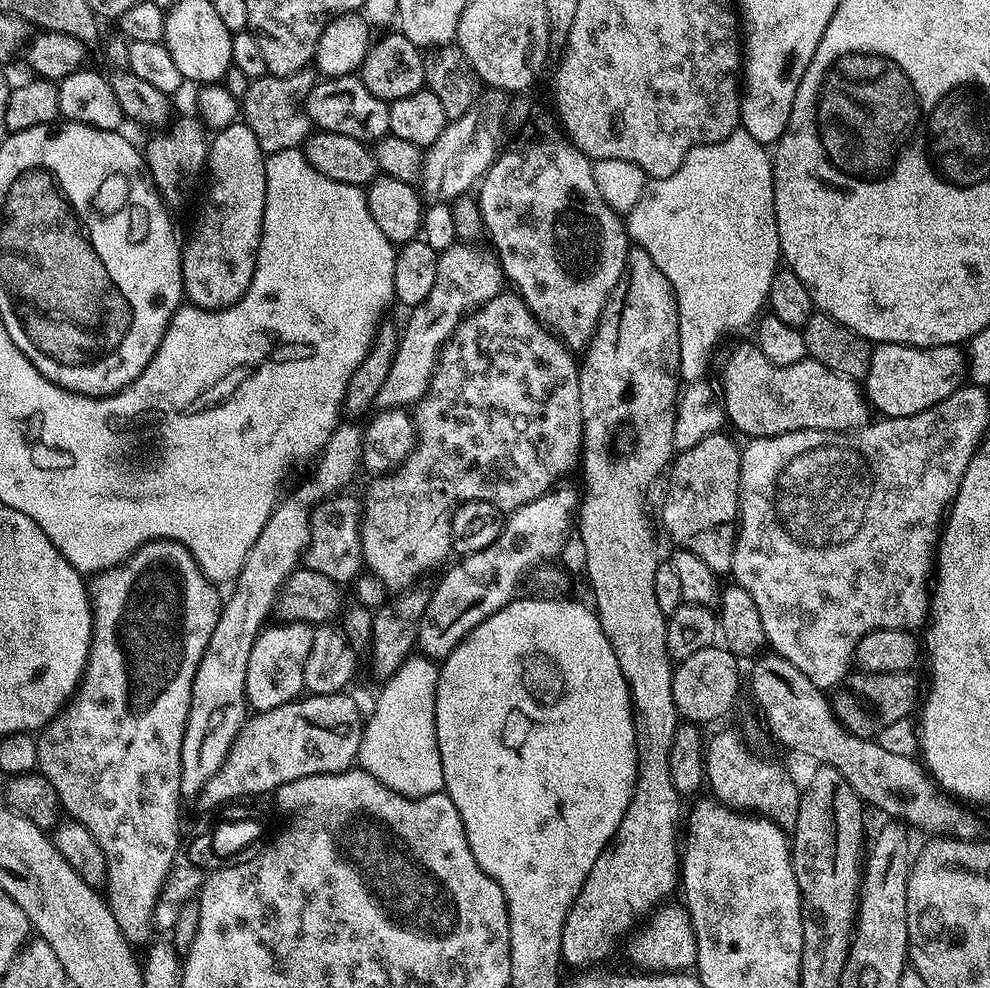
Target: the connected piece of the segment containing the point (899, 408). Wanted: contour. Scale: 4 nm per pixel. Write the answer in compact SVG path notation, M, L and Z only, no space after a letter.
M877 344L872 349L870 370L862 381L866 399L884 418L906 418L930 410L965 387L969 361L963 347L947 344L933 348L915 348L905 344Z

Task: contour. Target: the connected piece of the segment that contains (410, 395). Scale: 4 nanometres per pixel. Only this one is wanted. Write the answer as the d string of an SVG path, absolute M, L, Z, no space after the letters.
M457 242L438 255L438 274L434 278L434 287L430 289L430 294L426 294L423 302L417 308L411 309L407 313L408 321L399 333L400 341L396 347L396 353L390 366L390 374L382 382L382 390L378 390L375 407L383 410L386 408L407 409L415 405L417 400L424 396L432 375L436 369L436 359L440 357L440 347L454 334L456 327L469 312L477 309L490 298L494 298L505 287L506 277L500 260L496 257L495 251L491 247L479 248L476 242Z

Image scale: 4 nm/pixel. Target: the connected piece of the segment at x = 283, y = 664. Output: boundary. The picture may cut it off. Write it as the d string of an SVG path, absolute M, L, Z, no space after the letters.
M280 622L275 626L277 628L265 627L254 642L254 650L250 650L244 693L248 695L249 705L256 712L274 710L278 706L289 704L305 691L304 667L312 649L313 625Z

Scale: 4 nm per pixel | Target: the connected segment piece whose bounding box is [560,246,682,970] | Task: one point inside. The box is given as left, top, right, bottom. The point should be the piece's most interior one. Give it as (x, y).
(630, 384)

